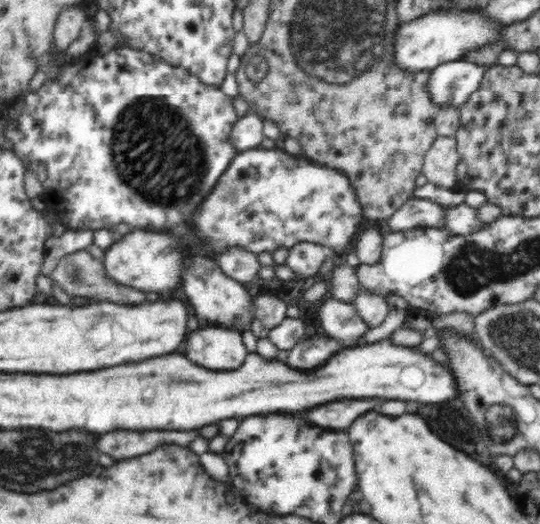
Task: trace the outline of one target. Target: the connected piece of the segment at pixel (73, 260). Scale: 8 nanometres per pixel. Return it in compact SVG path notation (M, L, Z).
M87 250L61 256L49 276L69 296L89 297L93 301L108 301L119 305L139 305L146 301L146 293L113 279L104 262Z

